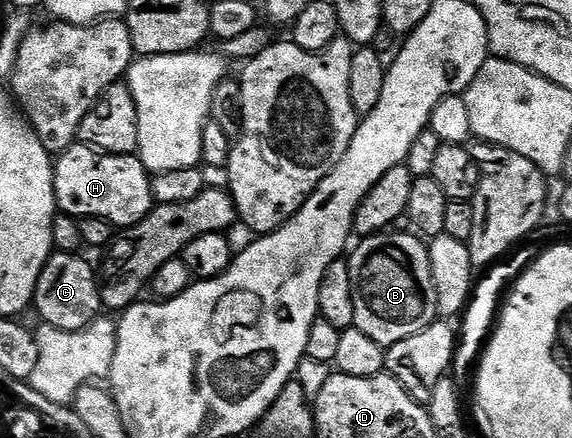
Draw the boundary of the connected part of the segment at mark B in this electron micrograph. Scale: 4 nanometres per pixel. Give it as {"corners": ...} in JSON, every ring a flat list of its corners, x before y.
{"corners":[[385,231,363,238,352,257,347,258,350,295,354,299,354,327,362,331,362,335,370,335,374,343,385,347,402,343,402,339,410,339,410,335,418,335,418,331,425,329,438,317,427,244,415,232,396,232]]}

